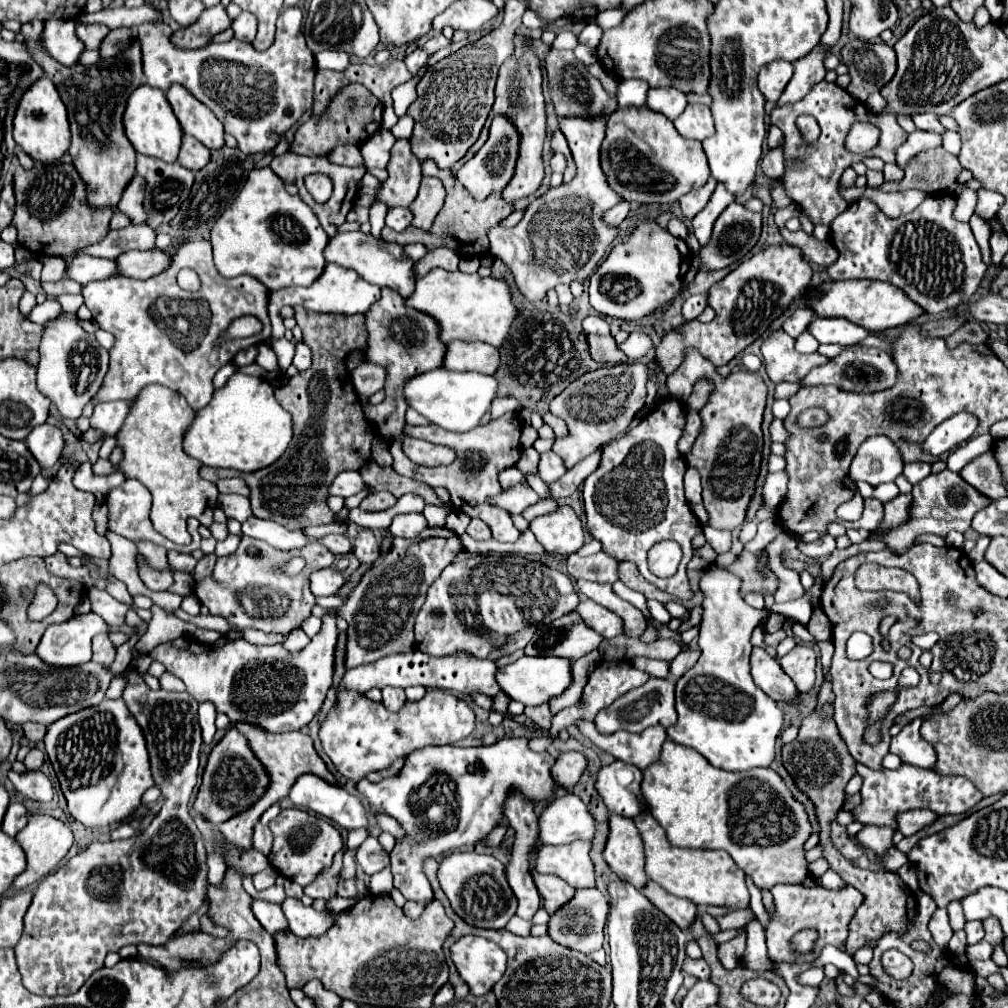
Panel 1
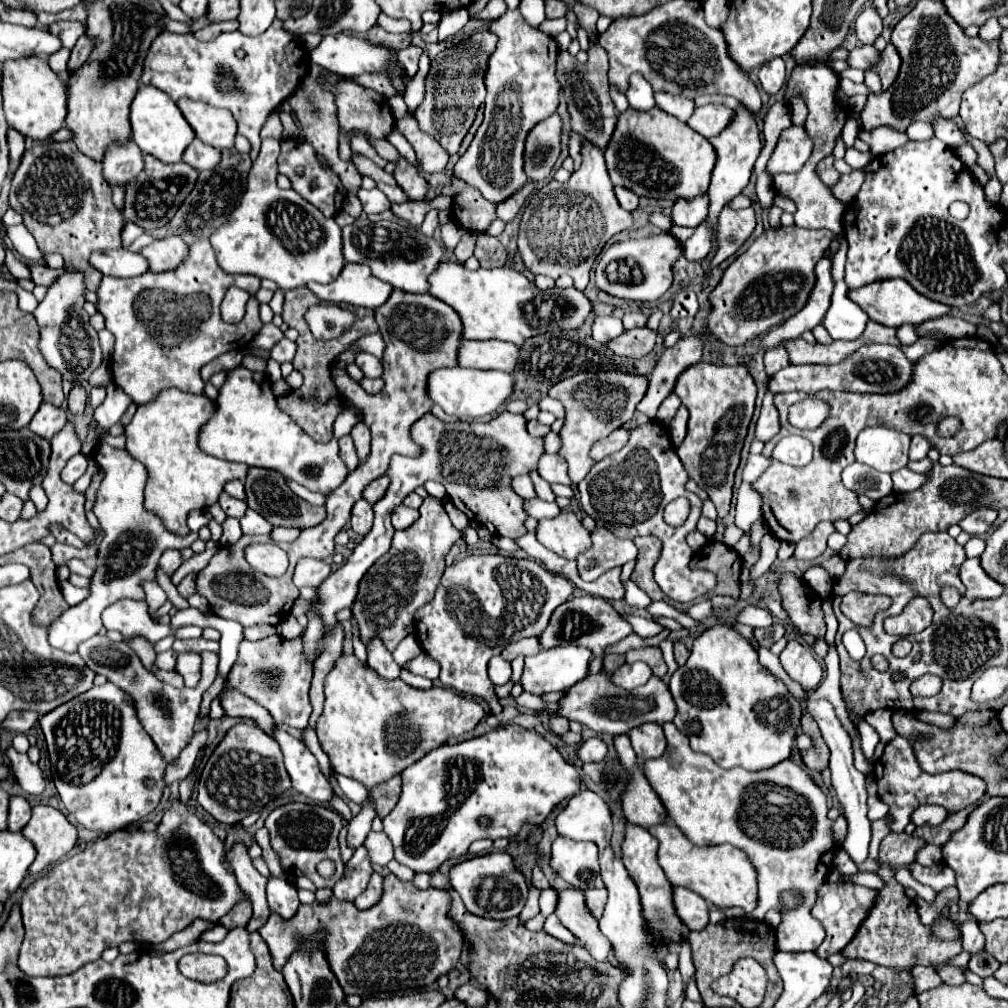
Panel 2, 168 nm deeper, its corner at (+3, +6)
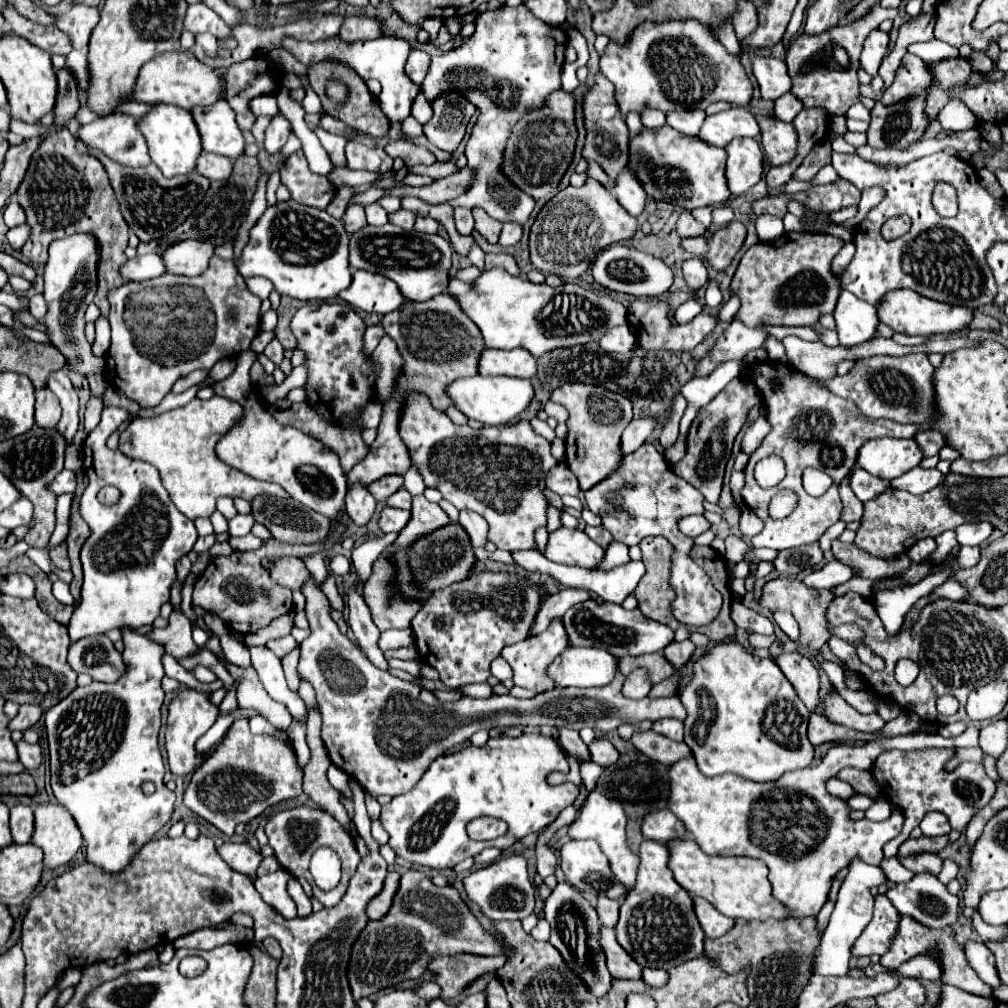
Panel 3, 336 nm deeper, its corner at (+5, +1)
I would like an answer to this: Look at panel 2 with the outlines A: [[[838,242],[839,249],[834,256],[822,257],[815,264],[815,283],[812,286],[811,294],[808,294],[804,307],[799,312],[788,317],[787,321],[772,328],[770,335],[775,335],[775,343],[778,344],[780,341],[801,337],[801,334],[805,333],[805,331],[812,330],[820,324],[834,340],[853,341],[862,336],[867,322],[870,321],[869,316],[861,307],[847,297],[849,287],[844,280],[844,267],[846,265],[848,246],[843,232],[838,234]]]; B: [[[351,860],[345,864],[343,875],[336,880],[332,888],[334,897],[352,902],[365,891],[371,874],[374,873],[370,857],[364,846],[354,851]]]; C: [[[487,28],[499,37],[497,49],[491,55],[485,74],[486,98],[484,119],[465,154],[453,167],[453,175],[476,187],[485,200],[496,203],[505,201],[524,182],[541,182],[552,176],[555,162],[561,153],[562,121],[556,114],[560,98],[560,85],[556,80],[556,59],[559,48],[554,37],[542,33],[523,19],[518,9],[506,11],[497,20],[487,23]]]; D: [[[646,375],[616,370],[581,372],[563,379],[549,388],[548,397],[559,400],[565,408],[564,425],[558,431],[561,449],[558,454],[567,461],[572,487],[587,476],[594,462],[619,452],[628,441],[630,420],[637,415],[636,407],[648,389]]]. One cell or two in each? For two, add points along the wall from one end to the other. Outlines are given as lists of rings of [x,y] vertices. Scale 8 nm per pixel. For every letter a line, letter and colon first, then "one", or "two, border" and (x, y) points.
A: two, border (831, 257), (829, 272), (833, 288), (828, 309), (823, 314), (821, 323)
B: one
C: two, border (555, 114), (553, 113), (541, 120), (526, 135), (523, 167), (528, 179)
D: two, border (626, 427), (615, 428), (603, 438), (599, 438), (590, 447), (588, 456), (593, 462)

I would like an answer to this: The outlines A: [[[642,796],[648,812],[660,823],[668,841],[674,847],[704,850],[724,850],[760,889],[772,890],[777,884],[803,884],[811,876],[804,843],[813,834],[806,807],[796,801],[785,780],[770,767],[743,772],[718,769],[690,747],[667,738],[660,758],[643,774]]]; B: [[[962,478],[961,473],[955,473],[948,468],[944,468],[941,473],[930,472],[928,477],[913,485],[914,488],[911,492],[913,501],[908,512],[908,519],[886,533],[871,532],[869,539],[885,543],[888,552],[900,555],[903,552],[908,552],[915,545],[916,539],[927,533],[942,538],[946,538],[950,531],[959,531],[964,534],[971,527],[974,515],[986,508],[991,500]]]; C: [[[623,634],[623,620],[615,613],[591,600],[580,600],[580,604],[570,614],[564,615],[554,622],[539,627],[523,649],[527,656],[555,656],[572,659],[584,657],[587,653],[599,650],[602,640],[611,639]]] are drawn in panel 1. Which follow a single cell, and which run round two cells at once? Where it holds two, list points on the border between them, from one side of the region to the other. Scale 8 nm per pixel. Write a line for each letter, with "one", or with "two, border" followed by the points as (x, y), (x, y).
A: one
B: one
C: two, border (575, 609), (586, 623), (605, 638)

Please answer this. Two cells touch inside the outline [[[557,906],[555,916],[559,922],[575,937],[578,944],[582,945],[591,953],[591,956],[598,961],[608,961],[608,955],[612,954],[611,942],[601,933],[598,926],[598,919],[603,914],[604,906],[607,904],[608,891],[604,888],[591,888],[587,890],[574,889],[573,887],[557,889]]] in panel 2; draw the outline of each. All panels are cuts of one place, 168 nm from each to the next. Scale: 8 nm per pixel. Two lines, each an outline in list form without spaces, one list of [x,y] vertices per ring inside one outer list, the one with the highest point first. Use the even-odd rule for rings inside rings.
[[[573,887],[557,889],[557,897],[559,899],[557,899],[557,909],[555,909],[554,914],[559,918],[559,922],[577,937],[578,944],[585,947],[592,957],[598,961],[607,962],[608,955],[612,954],[611,942],[599,930],[598,920],[593,918],[588,912],[583,891],[574,889]]]
[[[591,888],[583,890],[583,893],[588,912],[596,920],[600,919],[607,904],[608,891],[604,888]]]

